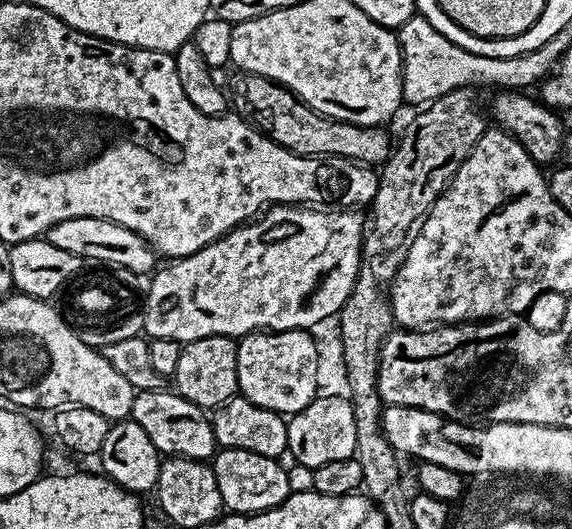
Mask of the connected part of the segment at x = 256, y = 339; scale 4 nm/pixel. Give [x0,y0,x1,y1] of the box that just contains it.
[238,330,319,414]

